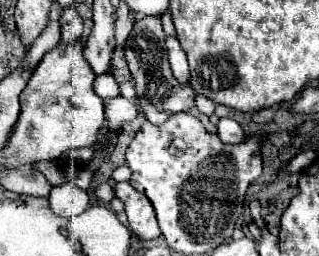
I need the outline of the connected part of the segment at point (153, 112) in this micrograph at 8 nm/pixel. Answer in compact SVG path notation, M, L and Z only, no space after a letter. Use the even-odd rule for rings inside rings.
M143 17L139 21L135 21L131 33L129 33L129 39L125 43L125 59L127 59L127 65L129 65L129 71L133 75L133 81L135 81L135 89L137 89L137 101L141 105L141 109L145 111L145 117L151 121L151 123L165 123L167 121L167 115L169 113L179 113L179 111L187 111L187 113L193 113L203 125L207 131L211 133L217 133L217 127L209 121L207 115L203 115L193 97L195 97L195 91L189 87L189 85L181 85L173 79L173 75L167 71L167 49L165 49L165 33L163 33L163 27L161 27L161 21L157 17Z

